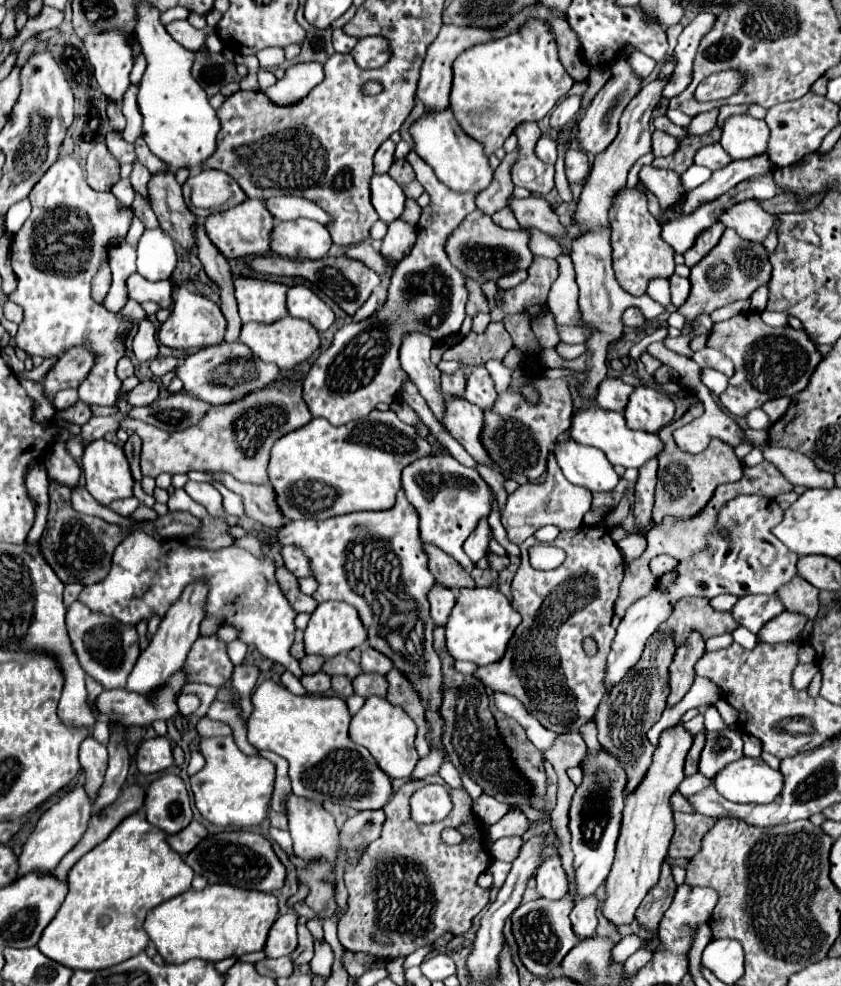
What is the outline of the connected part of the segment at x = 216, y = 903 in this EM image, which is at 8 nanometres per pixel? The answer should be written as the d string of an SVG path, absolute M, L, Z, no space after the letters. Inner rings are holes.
M208 884L200 892L188 890L150 910L144 930L166 964L180 964L190 958L220 962L230 956L240 958L244 954L262 952L276 918L278 904L274 894Z

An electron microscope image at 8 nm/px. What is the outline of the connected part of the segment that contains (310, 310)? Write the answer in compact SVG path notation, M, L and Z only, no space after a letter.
M294 284L288 288L286 308L290 316L308 320L320 332L328 330L334 322L334 312L304 284Z

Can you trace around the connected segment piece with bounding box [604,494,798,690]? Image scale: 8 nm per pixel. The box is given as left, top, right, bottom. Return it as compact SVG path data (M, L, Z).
M742 494L728 500L718 512L716 528L706 536L708 546L678 562L672 570L672 582L654 586L648 596L638 598L632 606L628 606L608 654L608 670L604 680L606 690L620 682L620 678L638 662L646 640L658 630L664 620L668 620L678 600L686 596L714 598L718 594L734 594L738 598L742 598L744 594L772 596L784 584L788 584L796 576L798 556L770 532L770 528L782 520L782 514L784 512L774 498Z

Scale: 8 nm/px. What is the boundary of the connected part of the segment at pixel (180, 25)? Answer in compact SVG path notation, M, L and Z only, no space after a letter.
M178 20L178 22L172 22L172 24L168 24L166 26L166 30L168 30L168 34L178 42L178 44L182 44L184 48L188 48L188 50L200 50L200 46L204 44L204 40L206 40L206 36L214 30L214 28L210 26L206 26L204 29L195 29L189 22L186 20Z

